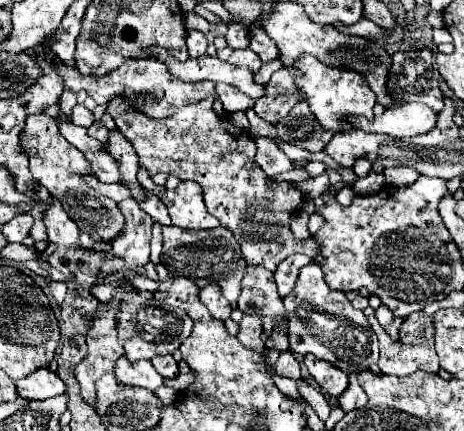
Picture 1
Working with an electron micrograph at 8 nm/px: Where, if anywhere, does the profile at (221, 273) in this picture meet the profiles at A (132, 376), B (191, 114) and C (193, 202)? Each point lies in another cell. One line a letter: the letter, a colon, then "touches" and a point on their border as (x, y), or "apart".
A: apart
B: touches (236, 240)
C: touches (193, 229)

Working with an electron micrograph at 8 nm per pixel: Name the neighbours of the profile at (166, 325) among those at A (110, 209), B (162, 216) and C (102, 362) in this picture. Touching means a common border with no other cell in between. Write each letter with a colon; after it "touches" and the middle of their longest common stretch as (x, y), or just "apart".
A: apart
B: apart
C: touches (117, 334)

